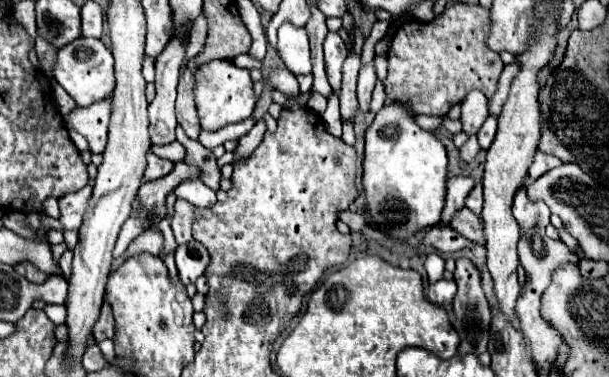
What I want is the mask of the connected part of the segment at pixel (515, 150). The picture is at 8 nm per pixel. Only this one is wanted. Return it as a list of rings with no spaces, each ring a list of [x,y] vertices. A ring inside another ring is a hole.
[[[545,19],[545,23],[537,29],[541,37],[531,43],[531,49],[527,53],[517,55],[517,63],[521,65],[519,75],[511,83],[509,99],[503,105],[503,111],[499,115],[499,129],[497,135],[487,151],[487,163],[485,163],[485,177],[483,177],[483,227],[485,227],[485,239],[487,239],[487,269],[493,277],[495,297],[499,311],[507,317],[507,321],[515,321],[515,303],[521,293],[517,267],[519,267],[519,255],[517,255],[517,241],[519,241],[519,225],[515,217],[511,215],[511,201],[515,195],[515,189],[523,185],[527,177],[527,169],[533,163],[533,155],[537,151],[539,143],[539,129],[541,129],[541,115],[539,115],[539,83],[537,83],[537,71],[549,63],[553,51],[555,51],[555,33],[557,27],[551,19]]]

